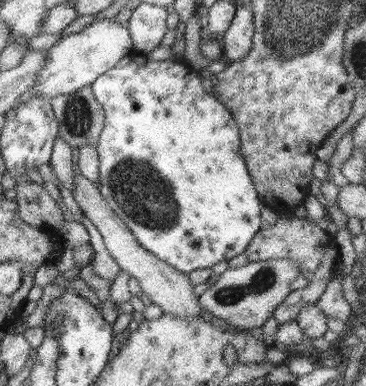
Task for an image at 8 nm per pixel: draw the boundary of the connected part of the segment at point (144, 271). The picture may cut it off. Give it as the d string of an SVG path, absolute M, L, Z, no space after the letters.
M75 173L75 187L72 191L74 200L80 206L82 212L89 217L92 224L102 235L105 247L110 252L110 256L116 260L122 270L129 273L130 277L135 277L140 285L140 289L152 300L152 304L160 306L165 313L170 313L178 318L196 318L200 315L199 297L193 293L193 286L190 283L188 274L178 271L166 261L158 258L146 250L134 236L134 233L120 220L120 217L112 209L108 208L98 187L94 186L88 179L80 173Z

